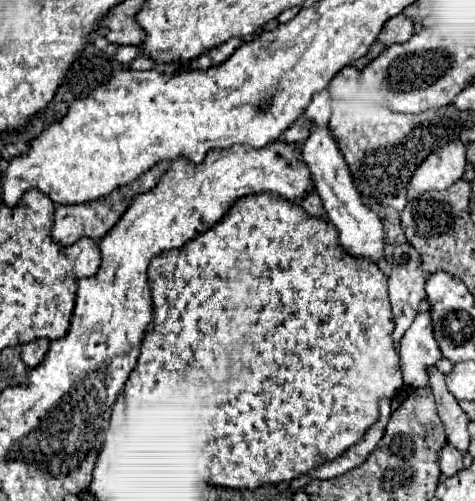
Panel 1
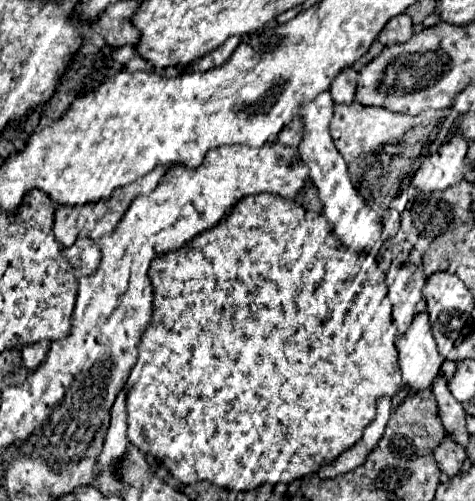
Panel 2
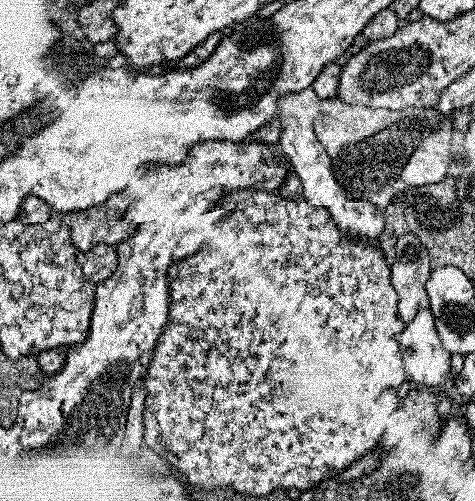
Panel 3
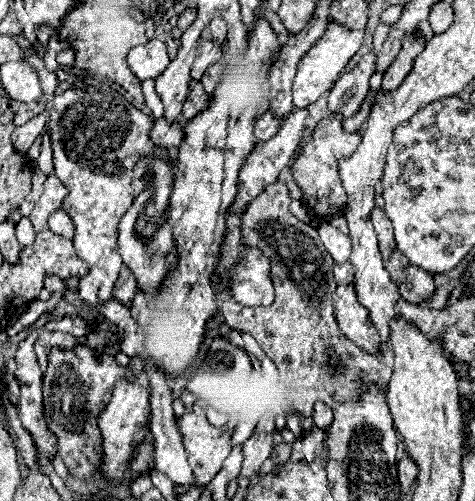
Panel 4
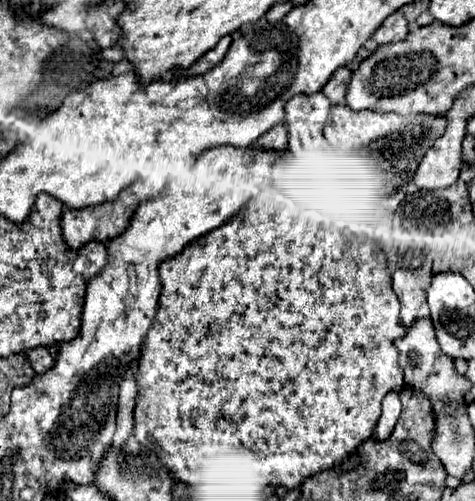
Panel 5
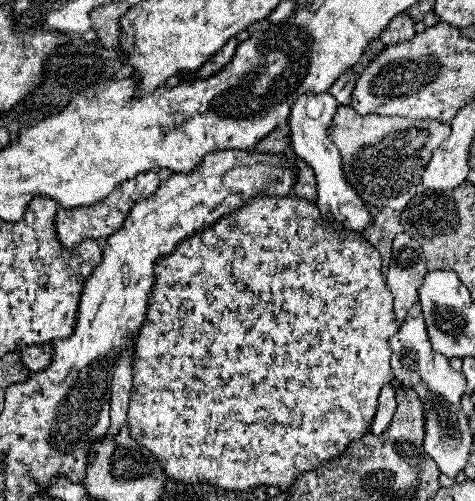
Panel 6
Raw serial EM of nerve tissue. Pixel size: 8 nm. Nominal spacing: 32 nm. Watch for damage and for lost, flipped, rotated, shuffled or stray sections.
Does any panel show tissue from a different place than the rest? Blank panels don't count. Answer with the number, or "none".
4

